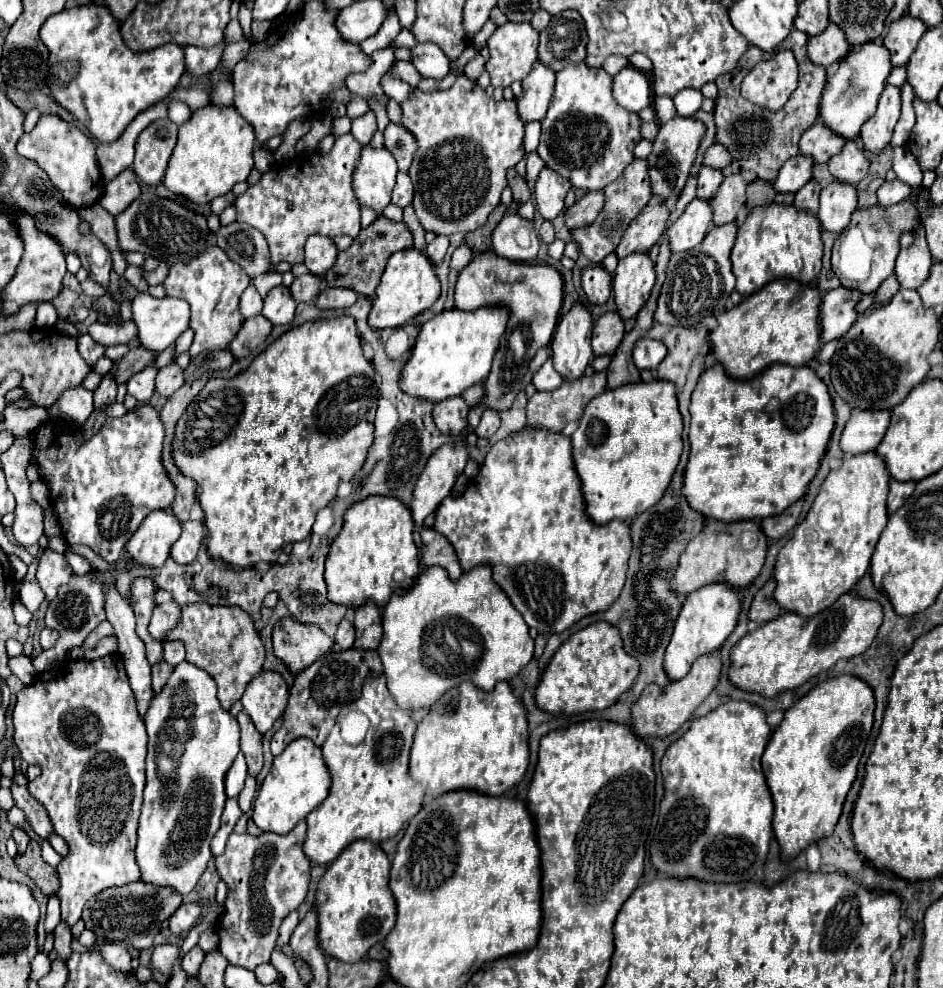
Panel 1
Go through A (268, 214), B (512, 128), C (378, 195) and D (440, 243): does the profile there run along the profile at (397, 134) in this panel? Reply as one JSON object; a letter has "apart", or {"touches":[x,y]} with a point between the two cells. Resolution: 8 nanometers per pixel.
{"A":"apart","B":{"touches":[416,143]},"C":{"touches":[392,156]},"D":"apart"}

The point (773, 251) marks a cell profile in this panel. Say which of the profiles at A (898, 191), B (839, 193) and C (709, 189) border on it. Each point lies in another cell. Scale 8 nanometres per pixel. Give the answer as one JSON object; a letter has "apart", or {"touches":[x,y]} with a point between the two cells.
{"A":"apart","B":{"touches":[819,221]},"C":"apart"}

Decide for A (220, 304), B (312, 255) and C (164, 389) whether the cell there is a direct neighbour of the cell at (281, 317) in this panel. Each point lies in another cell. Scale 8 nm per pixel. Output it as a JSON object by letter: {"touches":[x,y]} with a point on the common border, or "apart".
{"A":"apart","B":"apart","C":"apart"}

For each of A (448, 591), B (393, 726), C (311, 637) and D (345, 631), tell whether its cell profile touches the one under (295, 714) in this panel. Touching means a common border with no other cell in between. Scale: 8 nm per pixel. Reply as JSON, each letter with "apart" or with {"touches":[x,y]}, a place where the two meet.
{"A":{"touches":[380,661]},"B":{"touches":[362,685]},"C":{"touches":[315,660]},"D":{"touches":[344,649]}}

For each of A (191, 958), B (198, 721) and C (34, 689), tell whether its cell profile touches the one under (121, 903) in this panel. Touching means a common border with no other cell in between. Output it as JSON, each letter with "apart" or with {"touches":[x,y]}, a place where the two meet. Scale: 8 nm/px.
{"A":"apart","B":{"touches":[161,885]},"C":{"touches":[103,890]}}

